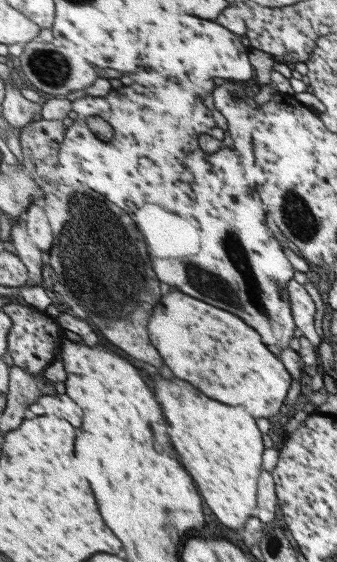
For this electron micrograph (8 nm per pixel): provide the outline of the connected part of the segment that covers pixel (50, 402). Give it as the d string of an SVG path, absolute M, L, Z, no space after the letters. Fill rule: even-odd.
M46 395L40 398L30 410L37 416L56 415L64 417L64 419L76 423L76 427L84 425L84 409L76 401L72 401L68 395Z

